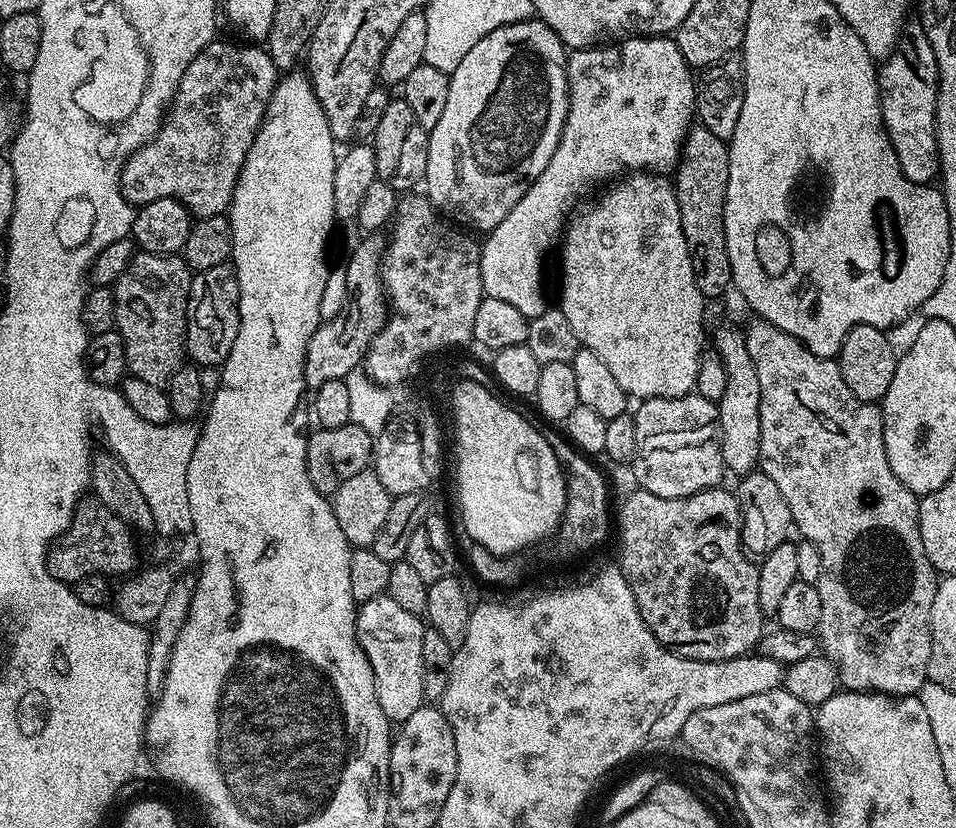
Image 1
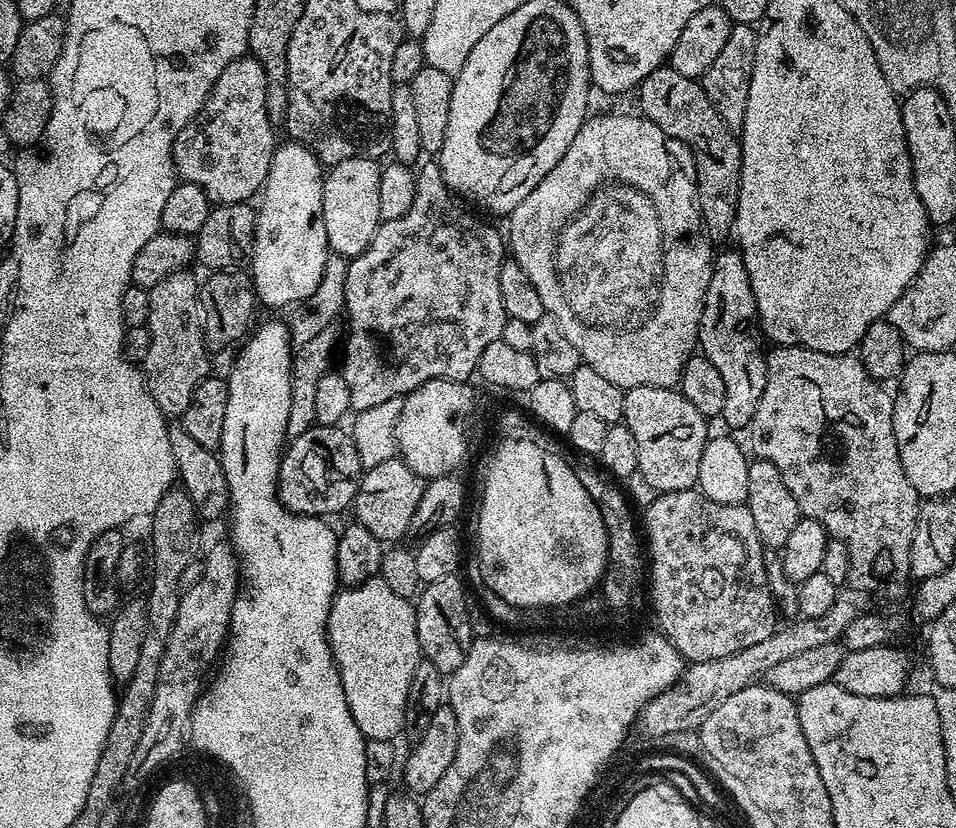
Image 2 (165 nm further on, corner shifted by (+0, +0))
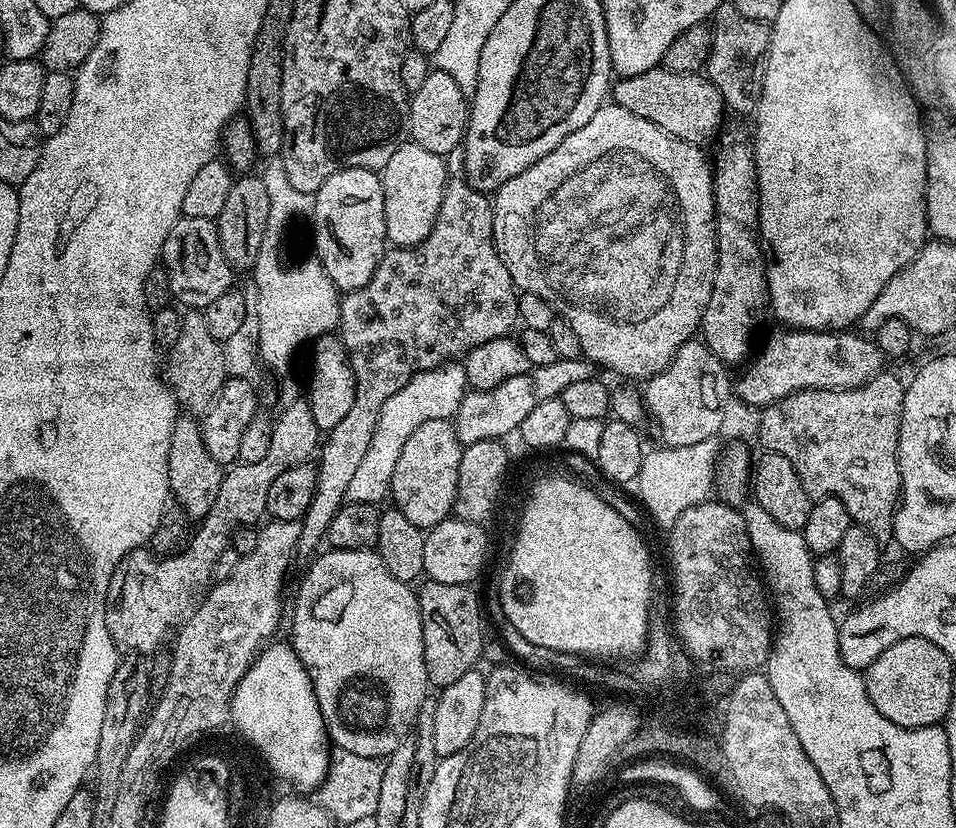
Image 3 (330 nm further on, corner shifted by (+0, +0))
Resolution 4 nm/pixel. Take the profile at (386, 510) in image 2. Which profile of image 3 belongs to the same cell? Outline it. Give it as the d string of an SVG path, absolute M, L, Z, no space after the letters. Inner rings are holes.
M451 419L422 422L422 426L410 434L406 446L402 446L398 466L394 466L390 500L397 510L410 518L410 522L414 522L414 526L427 530L453 515L452 507L458 492L458 466L463 453Z

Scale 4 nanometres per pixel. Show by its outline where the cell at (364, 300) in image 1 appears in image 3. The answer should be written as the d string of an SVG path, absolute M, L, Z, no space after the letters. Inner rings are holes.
M307 399L289 401L284 408L272 424L270 446L263 458L253 464L237 463L225 471L214 506L210 506L204 519L199 521L197 528L200 529L191 533L183 552L159 557L147 547L135 548L118 562L106 594L106 626L117 649L128 654L159 653L163 649L160 647L169 643L174 630L192 615L208 591L213 583L215 563L233 543L237 529L255 525L255 520L267 513L270 486L274 486L278 474L286 474L286 470L294 466L307 464L317 455L322 433L318 422L314 422L314 414L310 414Z

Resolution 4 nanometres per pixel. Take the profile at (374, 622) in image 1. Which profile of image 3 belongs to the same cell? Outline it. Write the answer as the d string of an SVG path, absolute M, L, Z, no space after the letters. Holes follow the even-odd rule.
M372 548L324 550L312 562L313 564L308 568L308 573L304 576L304 581L300 584L300 589L296 592L296 605L292 608L291 646L295 649L296 657L302 662L302 666L306 666L308 677L312 679L312 689L318 698L318 706L322 710L322 718L328 730L329 741L335 747L351 753L362 754L363 757L387 758L394 750L398 750L398 746L404 740L409 739L410 733L421 715L419 712L420 707L424 704L424 695L430 692L428 675L426 674L426 658L422 646L422 614L420 613L420 601L417 593L409 585L394 578L394 574L390 574L390 570L386 570L386 562L382 562L380 553Z

